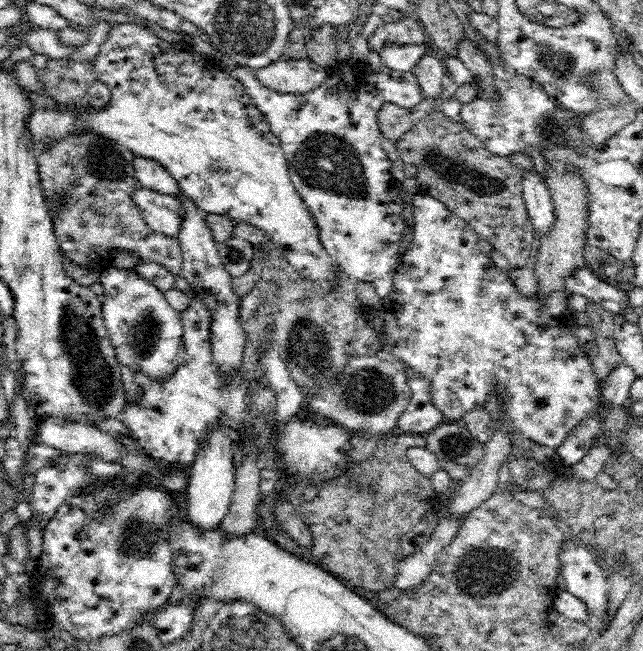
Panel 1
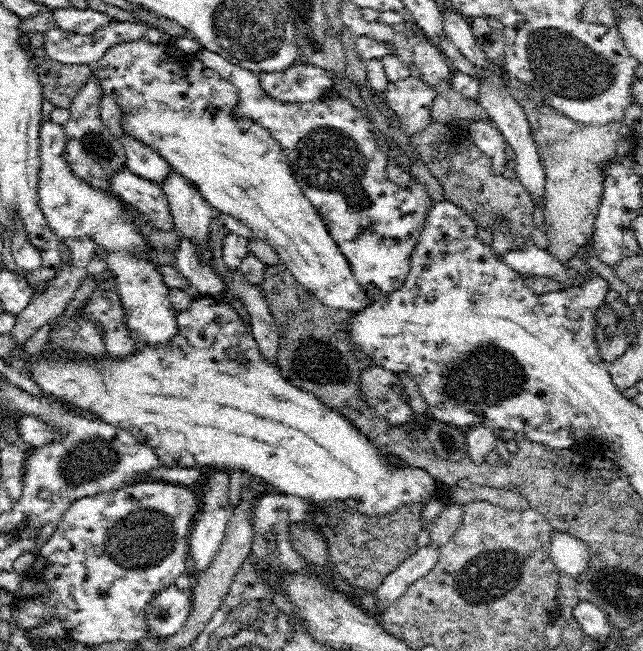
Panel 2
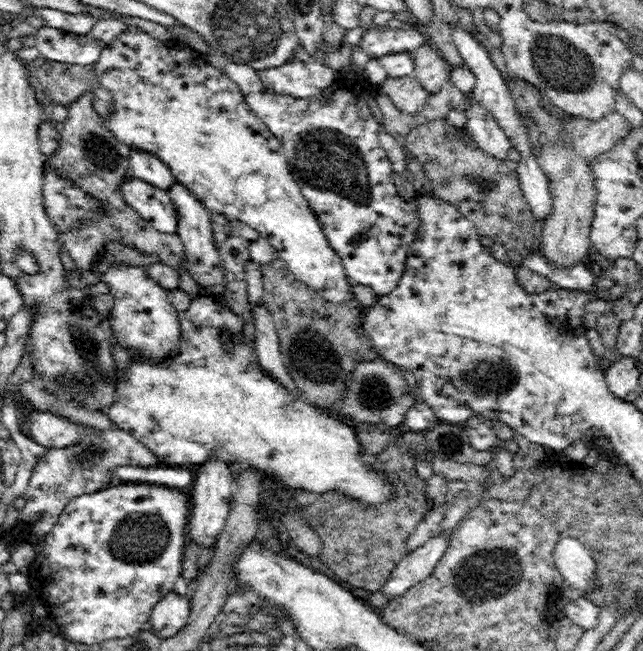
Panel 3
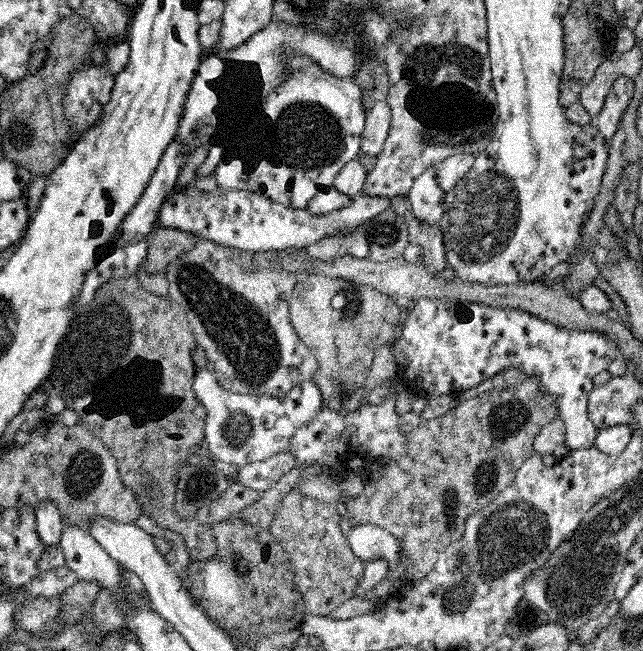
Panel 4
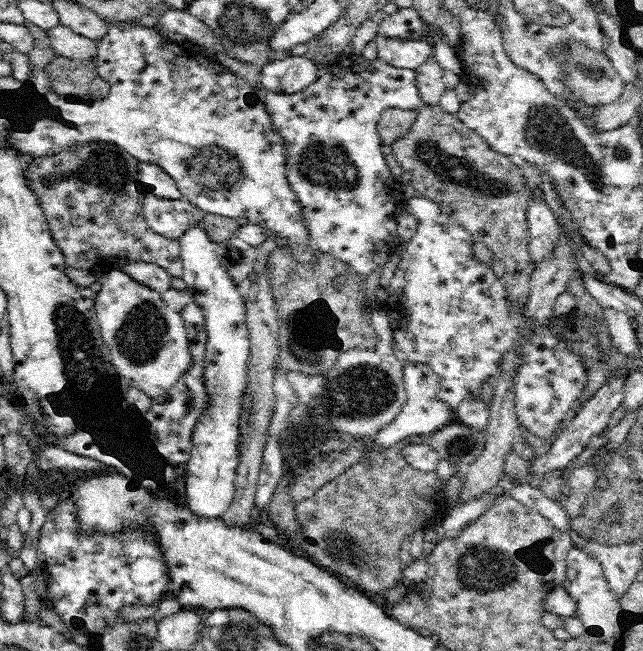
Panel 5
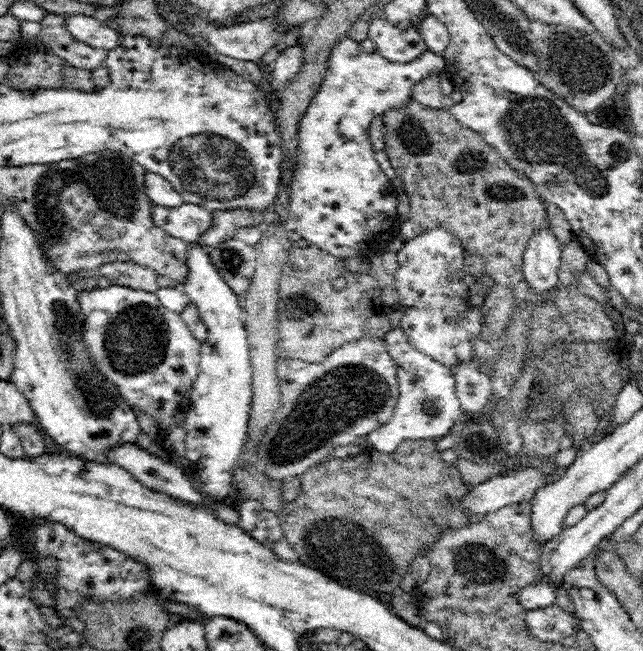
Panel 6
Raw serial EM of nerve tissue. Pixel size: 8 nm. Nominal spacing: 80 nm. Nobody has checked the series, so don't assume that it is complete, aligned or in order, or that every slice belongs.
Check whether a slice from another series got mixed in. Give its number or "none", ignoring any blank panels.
none

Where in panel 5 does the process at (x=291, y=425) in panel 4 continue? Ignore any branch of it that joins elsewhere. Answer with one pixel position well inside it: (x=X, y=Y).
(x=424, y=414)

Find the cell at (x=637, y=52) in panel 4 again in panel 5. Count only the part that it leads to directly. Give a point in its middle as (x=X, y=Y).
(x=66, y=44)

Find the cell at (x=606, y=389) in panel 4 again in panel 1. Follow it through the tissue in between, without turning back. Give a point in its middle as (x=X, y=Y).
(x=403, y=58)

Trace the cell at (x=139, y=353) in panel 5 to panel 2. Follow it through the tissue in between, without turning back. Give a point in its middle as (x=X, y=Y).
(x=73, y=209)

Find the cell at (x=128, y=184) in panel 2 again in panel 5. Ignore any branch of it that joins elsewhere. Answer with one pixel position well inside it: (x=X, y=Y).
(x=171, y=218)

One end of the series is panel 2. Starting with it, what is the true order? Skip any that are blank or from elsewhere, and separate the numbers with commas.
2, 3, 1, 5, 6, 4

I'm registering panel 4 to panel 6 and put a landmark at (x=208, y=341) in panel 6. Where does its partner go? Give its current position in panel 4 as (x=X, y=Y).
(x=308, y=212)

